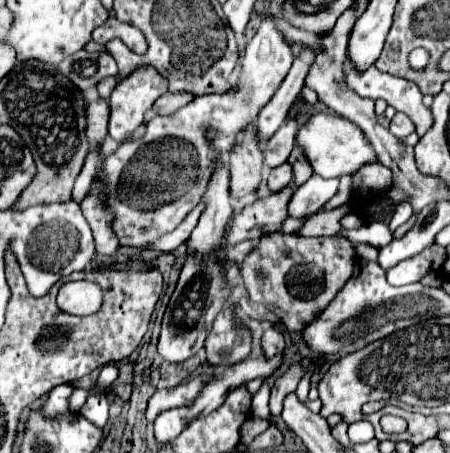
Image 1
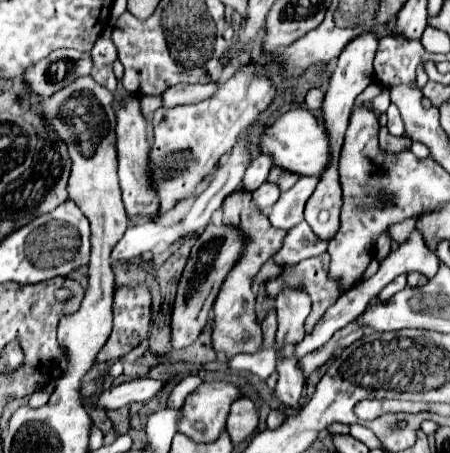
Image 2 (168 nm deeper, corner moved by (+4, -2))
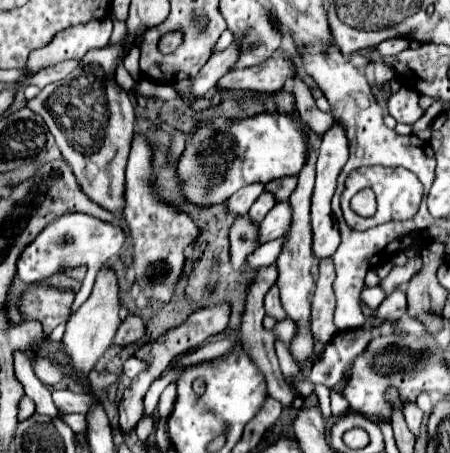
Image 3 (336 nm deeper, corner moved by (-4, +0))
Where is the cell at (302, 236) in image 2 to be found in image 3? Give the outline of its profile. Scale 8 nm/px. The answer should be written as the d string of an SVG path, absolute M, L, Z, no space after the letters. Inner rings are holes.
M280 237L280 239L274 239L274 241L270 241L270 243L264 243L264 245L260 245L250 257L248 257L248 267L270 267L270 265L274 265L274 261L280 257L280 251L282 251L282 243L284 243L286 239L284 237Z

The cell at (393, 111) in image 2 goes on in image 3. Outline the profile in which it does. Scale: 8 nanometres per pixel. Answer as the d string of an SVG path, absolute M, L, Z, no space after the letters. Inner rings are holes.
M402 85L398 93L390 95L390 101L386 105L386 111L398 121L398 123L408 123L412 125L422 117L422 109L418 105L420 93L416 89L408 89L408 85Z

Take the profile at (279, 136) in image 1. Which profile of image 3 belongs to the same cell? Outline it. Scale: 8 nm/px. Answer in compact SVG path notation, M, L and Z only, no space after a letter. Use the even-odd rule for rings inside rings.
M252 183L248 187L242 187L240 191L236 191L230 199L228 199L228 209L234 217L238 215L246 215L248 209L252 207L252 203L258 199L258 195L264 191L264 185L262 183Z

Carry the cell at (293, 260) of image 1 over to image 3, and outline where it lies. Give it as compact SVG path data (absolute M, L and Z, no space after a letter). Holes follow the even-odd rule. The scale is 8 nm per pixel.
M332 257L320 259L318 263L318 279L316 291L312 303L312 335L320 343L330 343L330 339L336 335L336 327L332 325L332 313L334 313L334 263Z

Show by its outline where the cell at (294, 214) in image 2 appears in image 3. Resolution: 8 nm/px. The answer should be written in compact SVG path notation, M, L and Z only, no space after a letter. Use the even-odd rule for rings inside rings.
M280 201L272 207L272 211L264 217L264 221L258 225L260 227L260 243L272 241L282 237L292 225L292 207L288 201Z

